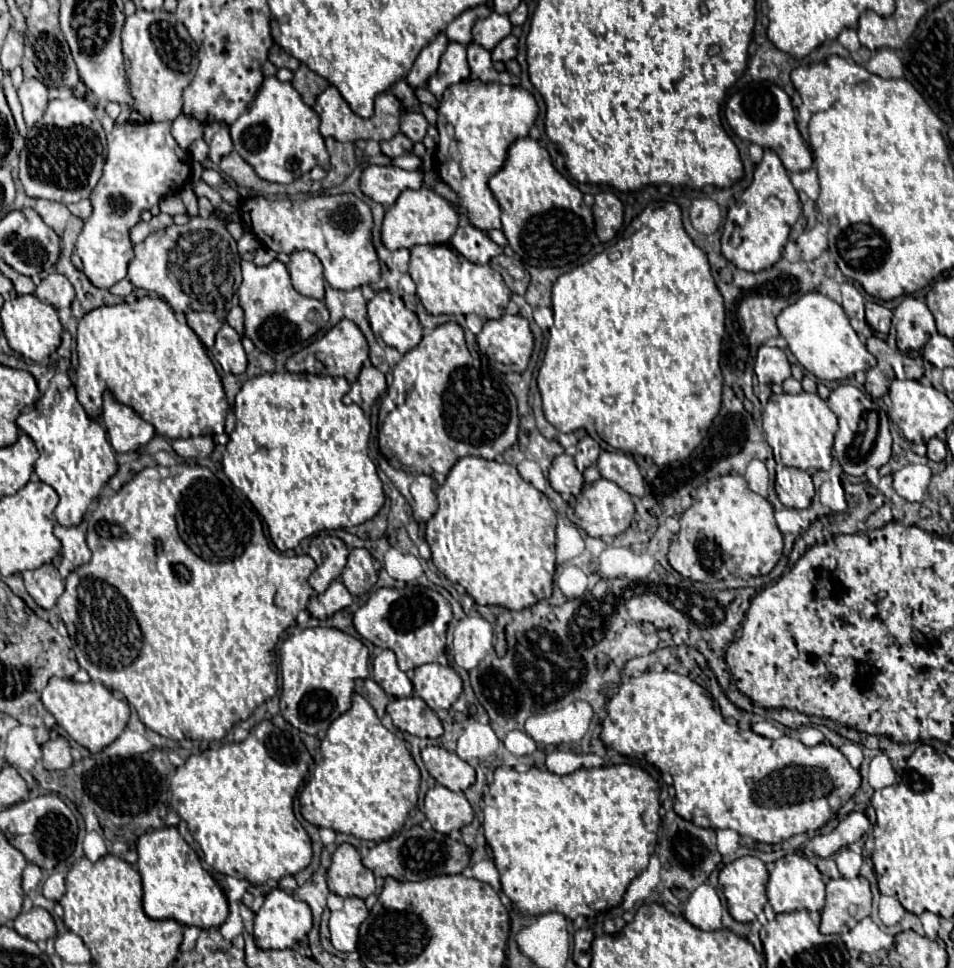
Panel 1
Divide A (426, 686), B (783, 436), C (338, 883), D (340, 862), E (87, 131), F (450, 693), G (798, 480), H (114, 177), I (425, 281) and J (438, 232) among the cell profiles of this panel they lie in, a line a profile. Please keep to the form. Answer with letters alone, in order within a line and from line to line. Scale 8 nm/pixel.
A F
B
C D
E
G
H
I
J

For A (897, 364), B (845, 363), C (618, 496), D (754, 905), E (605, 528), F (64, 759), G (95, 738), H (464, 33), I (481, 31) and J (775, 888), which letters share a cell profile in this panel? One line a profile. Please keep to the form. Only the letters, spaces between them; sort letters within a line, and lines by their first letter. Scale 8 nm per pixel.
A
B
C E
D
F
G
H
I
J

